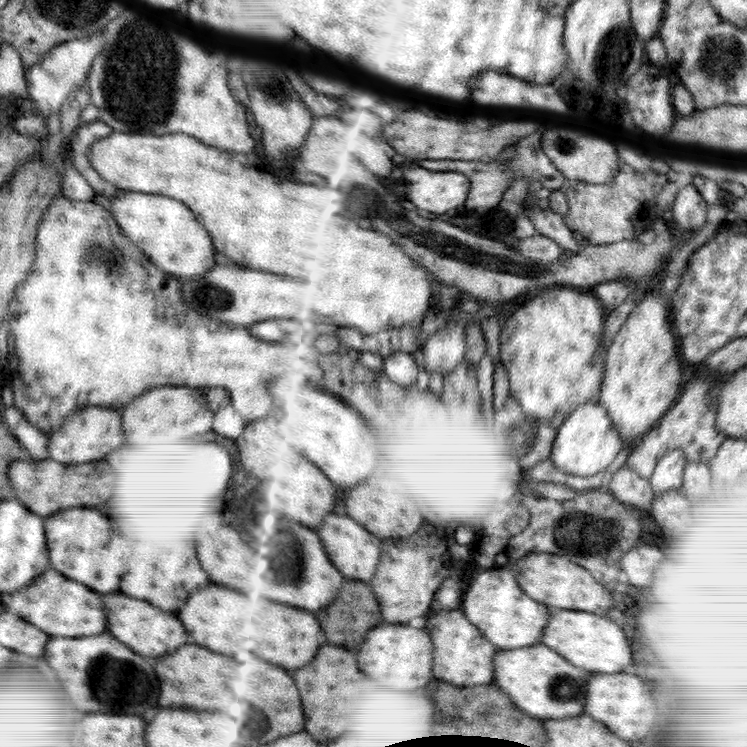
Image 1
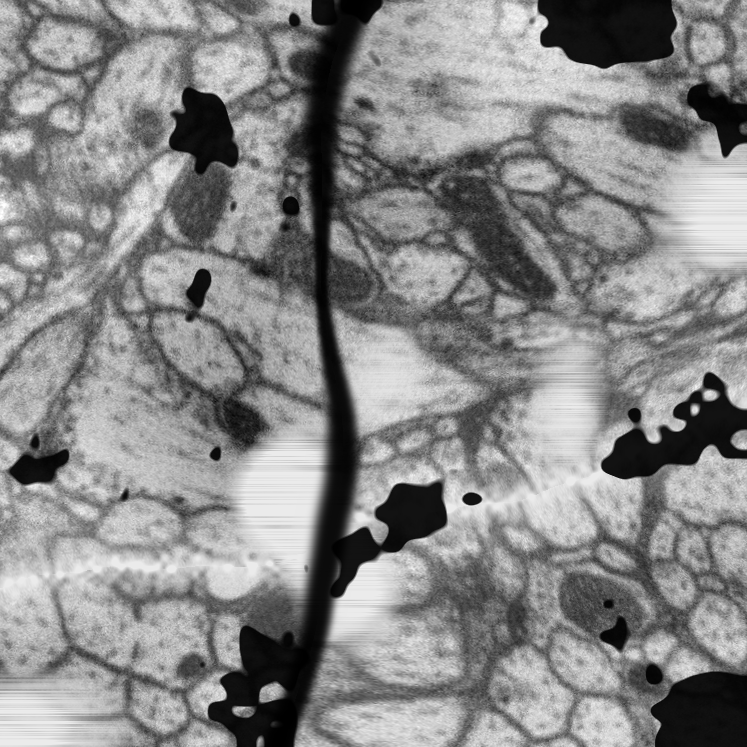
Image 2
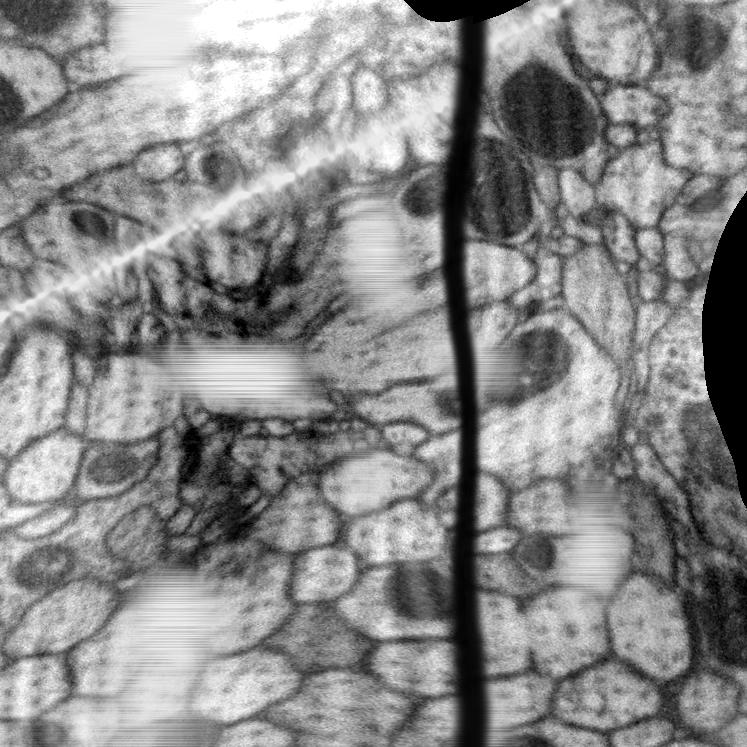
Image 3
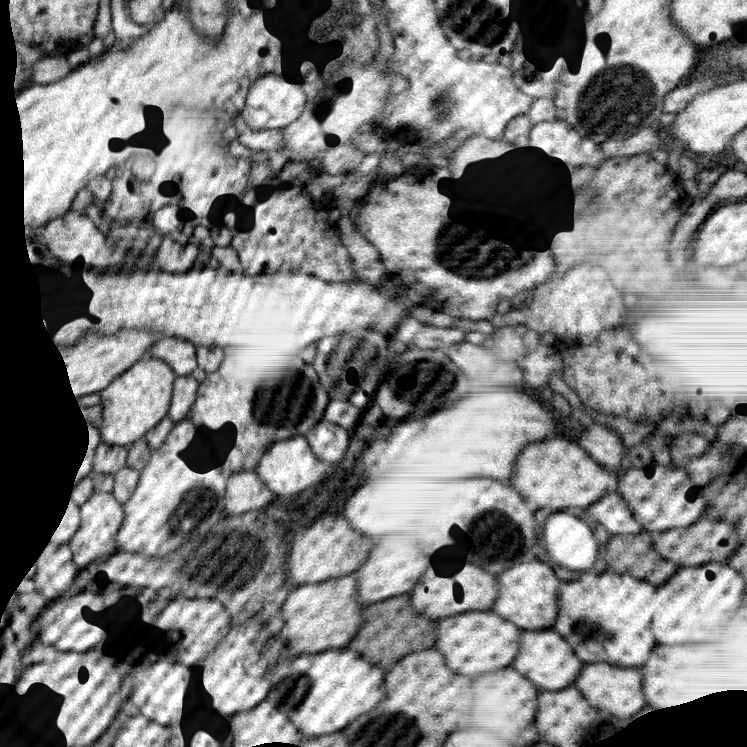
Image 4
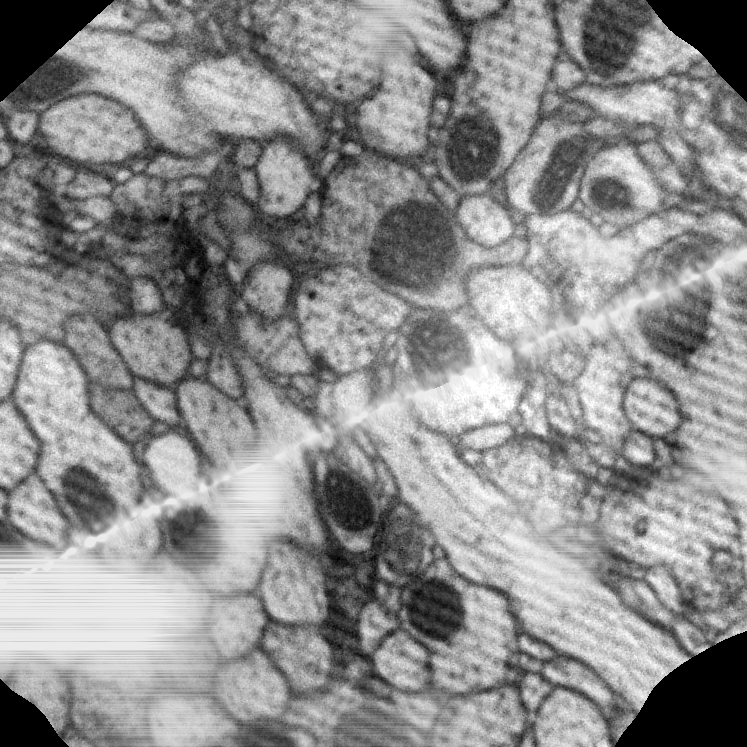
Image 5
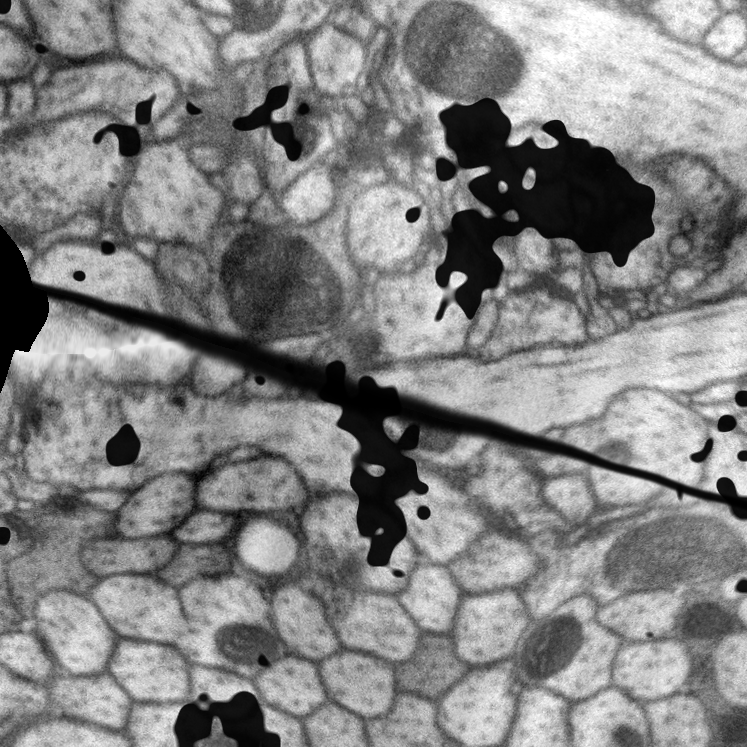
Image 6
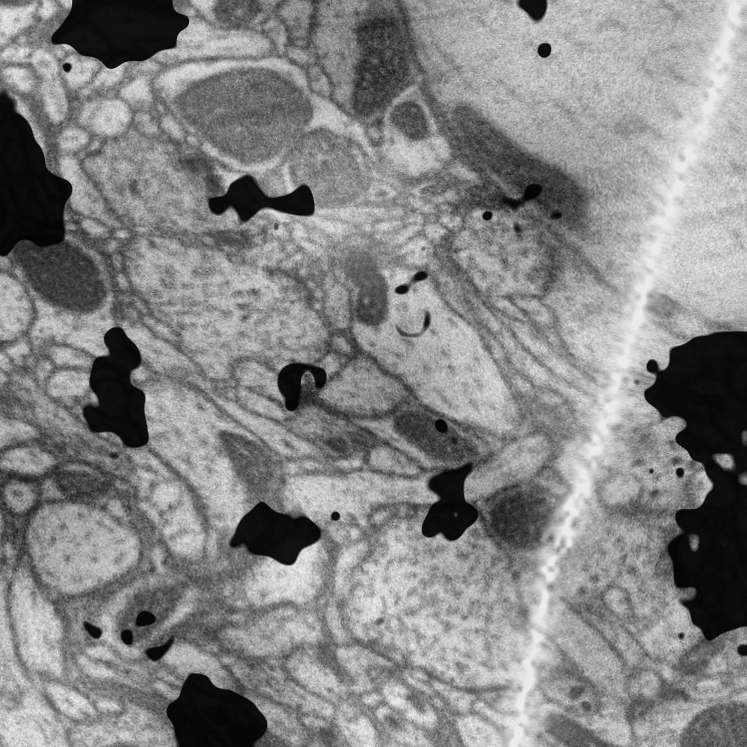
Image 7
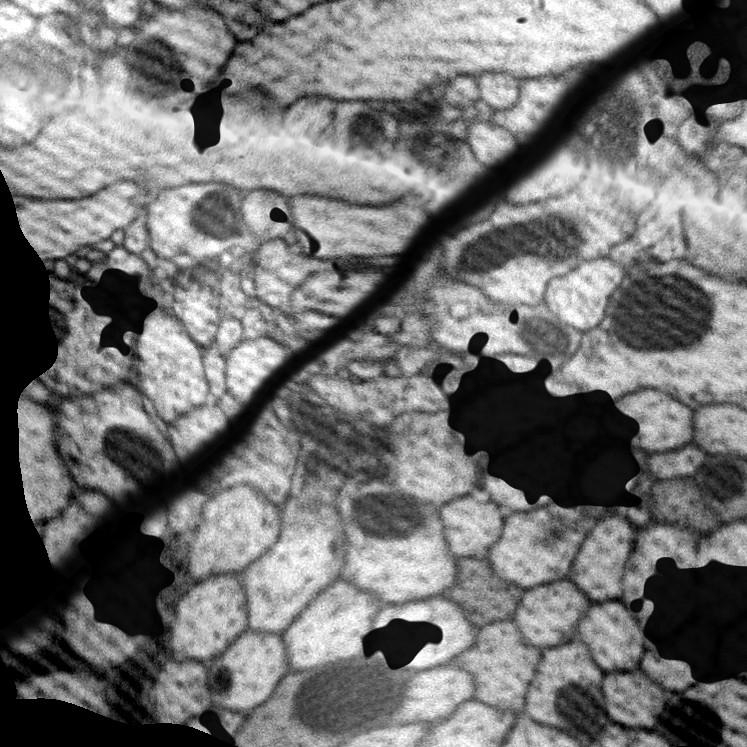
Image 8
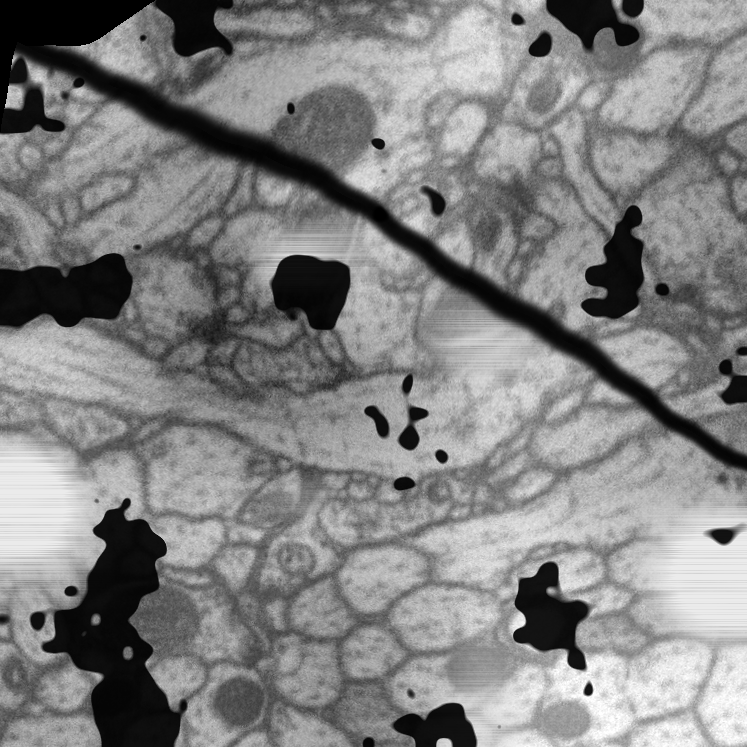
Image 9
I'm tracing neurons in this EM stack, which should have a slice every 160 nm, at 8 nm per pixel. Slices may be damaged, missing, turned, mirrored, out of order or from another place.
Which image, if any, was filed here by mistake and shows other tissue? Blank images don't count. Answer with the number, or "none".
7

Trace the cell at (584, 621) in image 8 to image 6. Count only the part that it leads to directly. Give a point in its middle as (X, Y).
(292, 686)

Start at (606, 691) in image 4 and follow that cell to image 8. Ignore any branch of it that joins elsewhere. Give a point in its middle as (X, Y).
(674, 667)

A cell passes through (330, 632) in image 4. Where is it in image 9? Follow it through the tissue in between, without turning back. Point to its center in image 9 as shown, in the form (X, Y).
(305, 671)

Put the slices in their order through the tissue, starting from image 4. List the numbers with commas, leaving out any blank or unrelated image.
4, 5, 6, 9, 2, 1, 3, 8

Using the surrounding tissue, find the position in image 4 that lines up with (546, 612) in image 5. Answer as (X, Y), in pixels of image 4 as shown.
(206, 329)

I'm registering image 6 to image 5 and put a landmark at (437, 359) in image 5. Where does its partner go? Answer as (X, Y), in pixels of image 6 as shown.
(365, 349)

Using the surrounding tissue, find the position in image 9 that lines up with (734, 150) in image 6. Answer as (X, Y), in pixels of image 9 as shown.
(81, 185)

